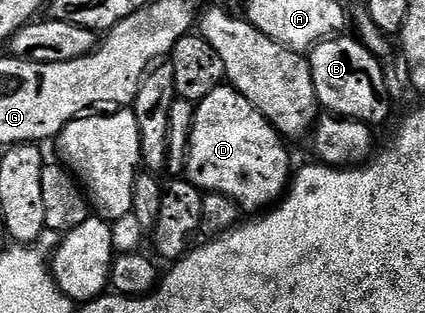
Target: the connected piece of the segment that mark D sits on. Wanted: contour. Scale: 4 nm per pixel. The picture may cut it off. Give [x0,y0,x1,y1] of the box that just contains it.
[185,84,293,211]

